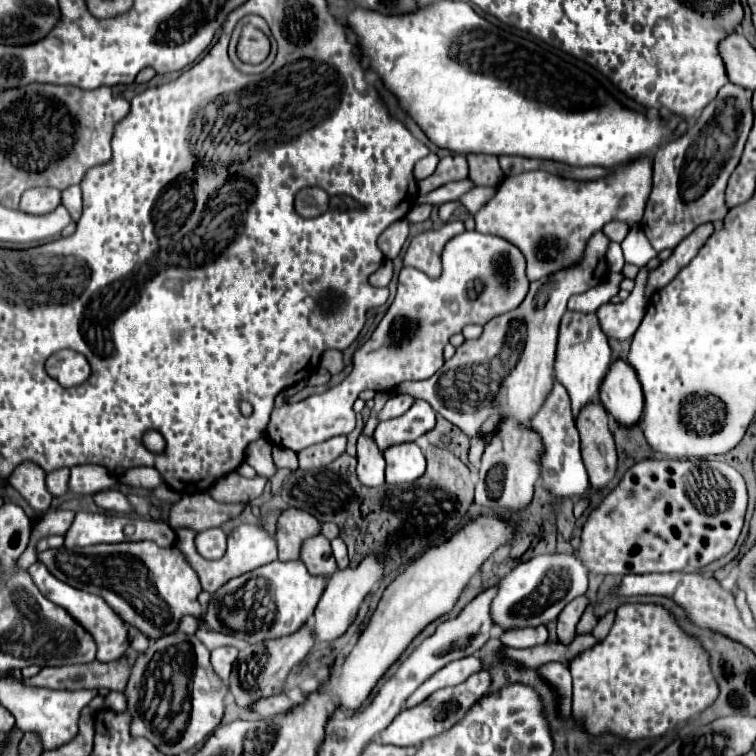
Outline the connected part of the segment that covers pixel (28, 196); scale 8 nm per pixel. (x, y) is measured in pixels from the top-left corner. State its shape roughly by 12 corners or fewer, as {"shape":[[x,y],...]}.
{"shape":[[50,187],[22,193],[20,209],[32,215],[60,205],[60,191]]}

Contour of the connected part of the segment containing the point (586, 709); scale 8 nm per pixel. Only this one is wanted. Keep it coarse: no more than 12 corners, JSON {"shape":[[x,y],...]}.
{"shape":[[620,605],[568,663],[588,735],[662,737],[718,697],[708,651]]}

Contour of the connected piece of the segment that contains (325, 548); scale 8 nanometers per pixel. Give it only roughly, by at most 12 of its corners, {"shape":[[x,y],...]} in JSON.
{"shape":[[314,535],[302,543],[300,559],[312,575],[338,567],[330,541]]}

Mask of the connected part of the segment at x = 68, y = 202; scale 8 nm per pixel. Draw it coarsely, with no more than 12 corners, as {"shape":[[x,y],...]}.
{"shape":[[78,185],[62,193],[62,205],[80,219],[82,193]]}

